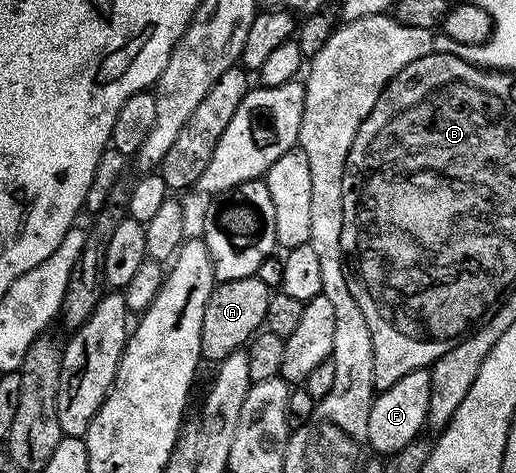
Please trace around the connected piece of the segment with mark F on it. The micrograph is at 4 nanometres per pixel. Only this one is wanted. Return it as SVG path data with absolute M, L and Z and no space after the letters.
M408 369L395 379L389 387L383 388L373 398L368 426L368 447L377 456L389 457L404 446L417 442L419 431L425 430L430 409L432 372L428 369Z

